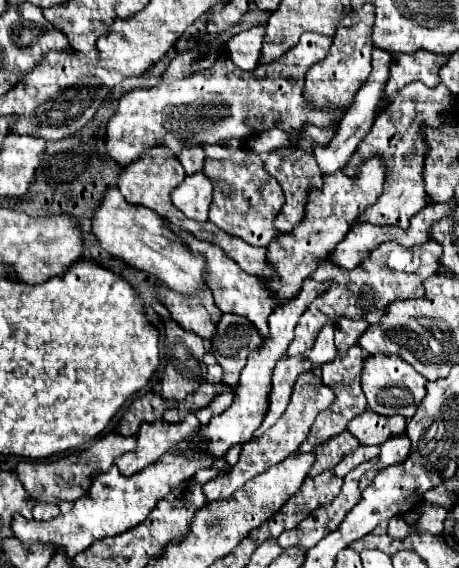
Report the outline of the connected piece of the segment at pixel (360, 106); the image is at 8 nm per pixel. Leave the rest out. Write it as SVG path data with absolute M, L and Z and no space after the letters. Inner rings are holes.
M373 49L373 71L369 75L369 79L363 83L361 91L357 91L355 95L355 101L353 101L353 107L349 107L349 111L345 113L345 117L341 119L339 123L339 129L337 129L337 137L333 137L333 143L329 143L329 147L315 147L313 149L313 155L321 167L323 173L333 173L341 167L347 165L347 161L353 157L353 153L357 151L359 143L365 139L365 135L371 131L377 115L379 115L379 105L381 105L381 99L385 97L385 83L389 79L389 67L391 67L391 61L393 57L389 55L389 51L381 51L381 49Z

